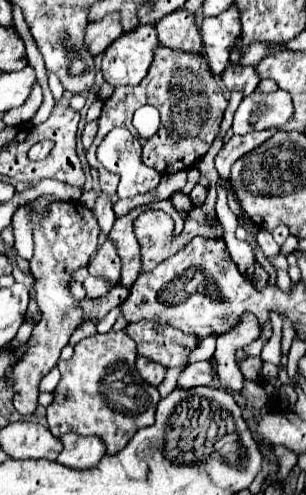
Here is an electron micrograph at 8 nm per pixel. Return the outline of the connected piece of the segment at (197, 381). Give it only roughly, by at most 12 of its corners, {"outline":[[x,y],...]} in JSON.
{"outline":[[194,362],[180,374],[178,388],[210,386],[210,362]]}

